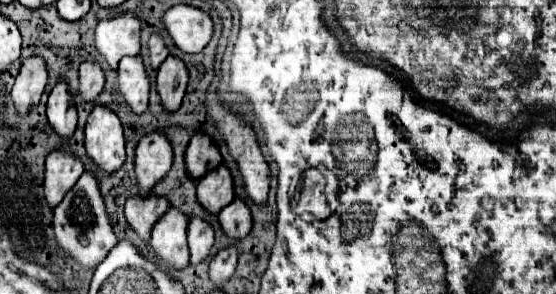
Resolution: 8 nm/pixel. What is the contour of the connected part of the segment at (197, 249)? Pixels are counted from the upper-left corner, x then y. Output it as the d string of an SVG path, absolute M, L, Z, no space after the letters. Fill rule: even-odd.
M191 218L187 238L189 238L189 250L191 250L191 264L199 264L209 256L209 250L213 246L213 240L215 240L213 226L207 220Z

